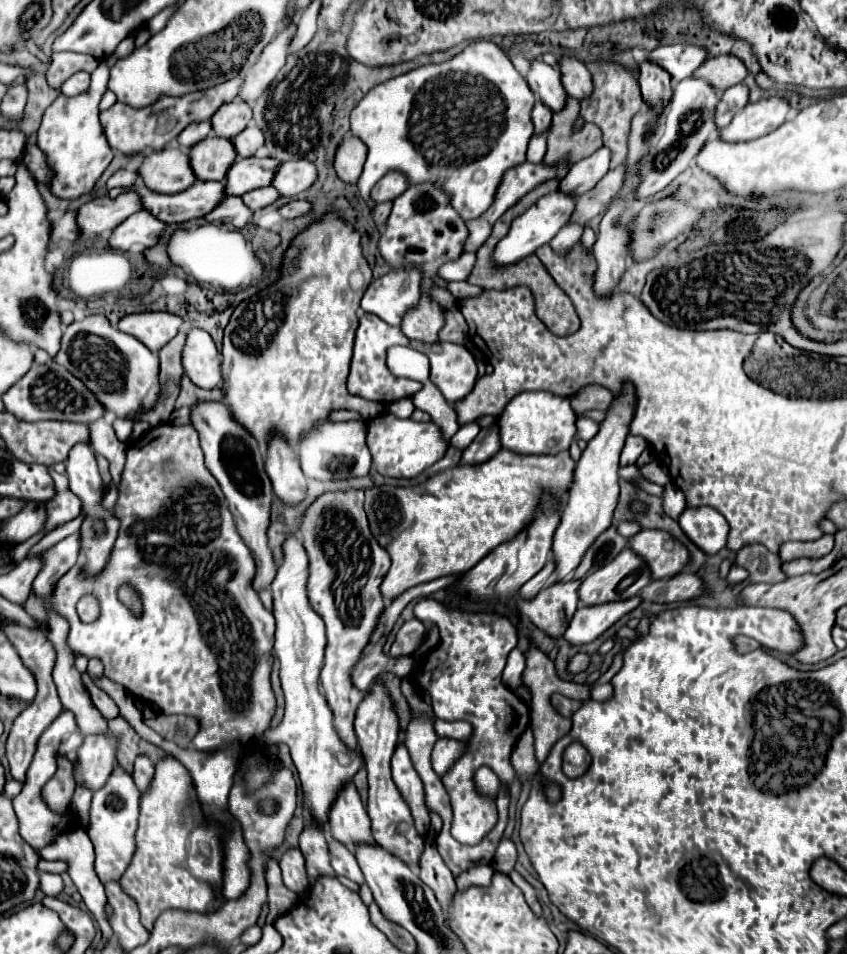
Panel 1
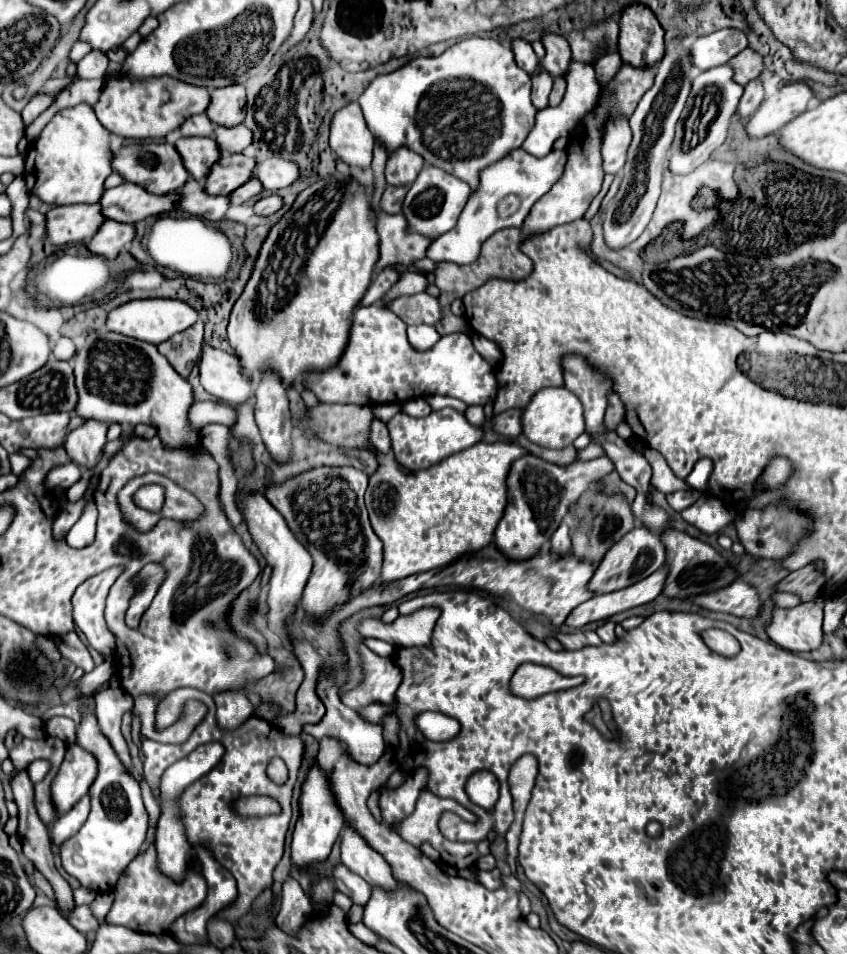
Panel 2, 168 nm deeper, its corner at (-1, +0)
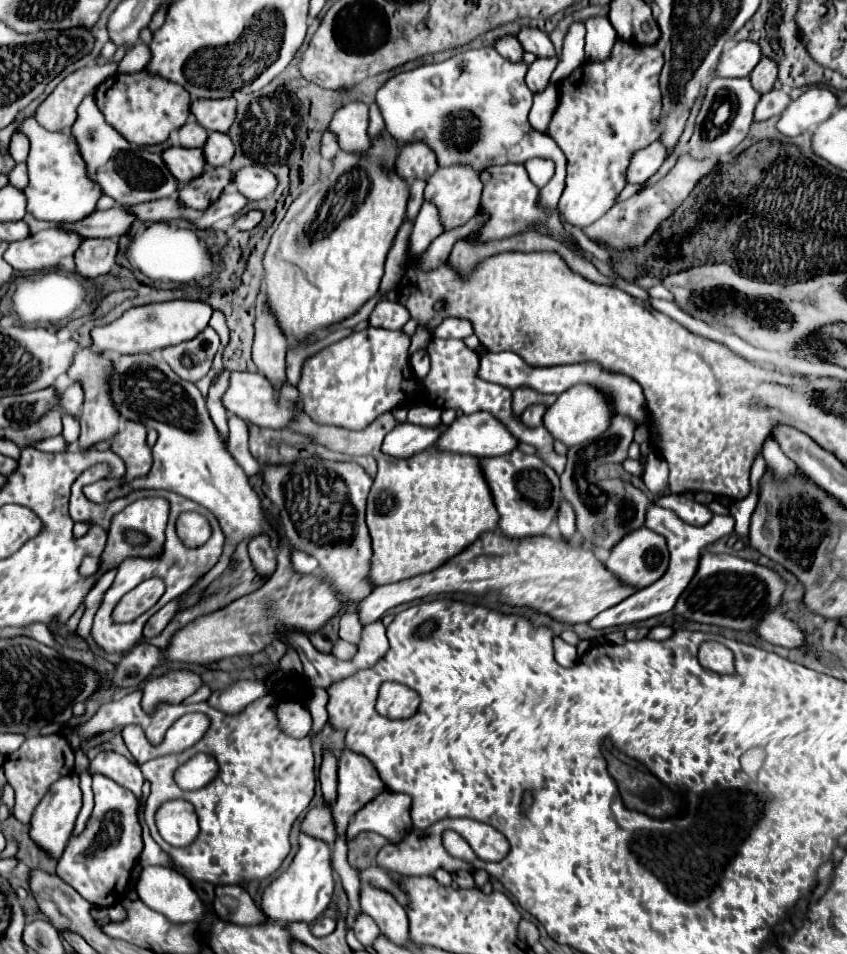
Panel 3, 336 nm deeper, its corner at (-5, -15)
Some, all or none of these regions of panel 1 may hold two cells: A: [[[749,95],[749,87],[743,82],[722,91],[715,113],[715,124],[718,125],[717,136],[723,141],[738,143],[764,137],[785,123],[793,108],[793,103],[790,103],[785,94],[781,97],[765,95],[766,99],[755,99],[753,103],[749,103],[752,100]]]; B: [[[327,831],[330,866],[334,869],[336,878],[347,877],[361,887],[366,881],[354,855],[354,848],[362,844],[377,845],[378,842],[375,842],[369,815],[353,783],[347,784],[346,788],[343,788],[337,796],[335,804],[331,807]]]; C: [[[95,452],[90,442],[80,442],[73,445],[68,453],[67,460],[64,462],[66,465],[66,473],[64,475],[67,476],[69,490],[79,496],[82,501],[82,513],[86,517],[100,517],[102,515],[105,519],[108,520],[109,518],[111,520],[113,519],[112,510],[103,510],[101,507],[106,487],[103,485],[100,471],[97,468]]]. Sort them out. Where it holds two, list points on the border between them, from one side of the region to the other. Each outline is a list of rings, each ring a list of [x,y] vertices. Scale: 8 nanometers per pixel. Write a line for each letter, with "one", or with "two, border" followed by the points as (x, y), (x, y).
A: two, border (748, 104), (724, 127), (718, 128)
B: two, border (329, 837), (334, 837), (353, 852)
C: one

